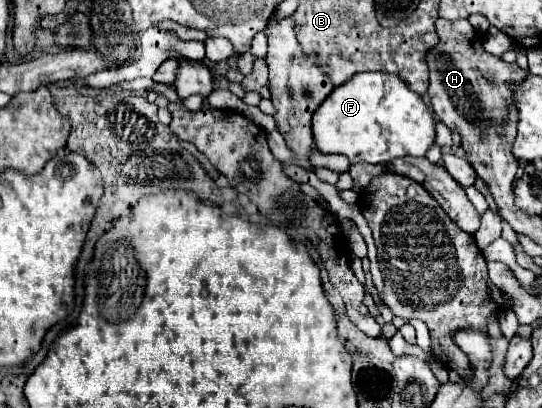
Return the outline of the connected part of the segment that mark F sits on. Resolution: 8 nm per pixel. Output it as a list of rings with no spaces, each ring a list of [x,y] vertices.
[[[362,72],[350,82],[336,86],[330,96],[314,112],[314,144],[322,154],[344,154],[350,164],[382,164],[392,162],[402,156],[426,156],[428,148],[434,144],[434,112],[428,108],[426,100],[412,92],[396,74],[386,72]]]

